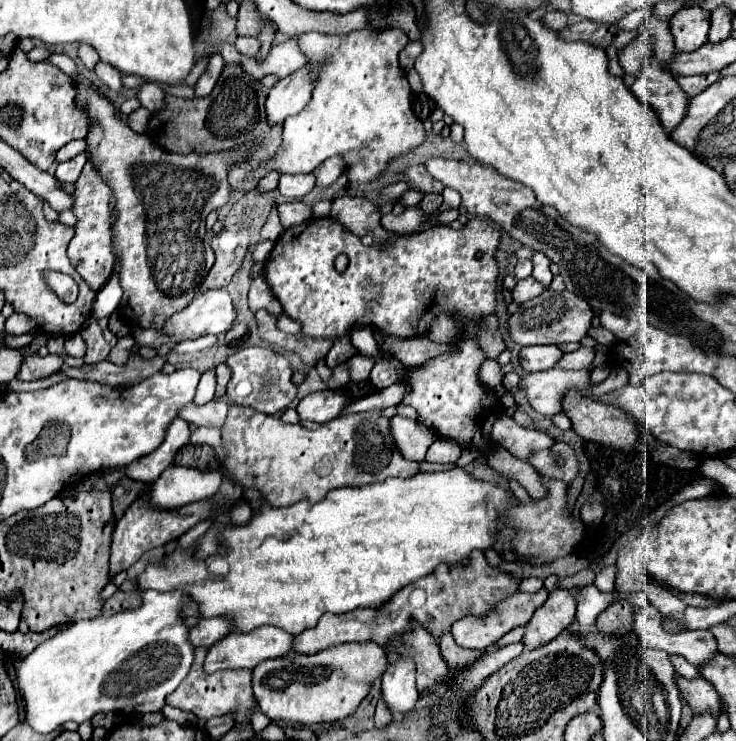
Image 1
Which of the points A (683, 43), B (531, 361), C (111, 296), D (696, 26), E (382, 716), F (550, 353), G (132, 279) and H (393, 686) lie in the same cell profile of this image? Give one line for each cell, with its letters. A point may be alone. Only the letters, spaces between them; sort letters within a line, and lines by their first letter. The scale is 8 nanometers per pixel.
A D
B F
C
E
G
H

